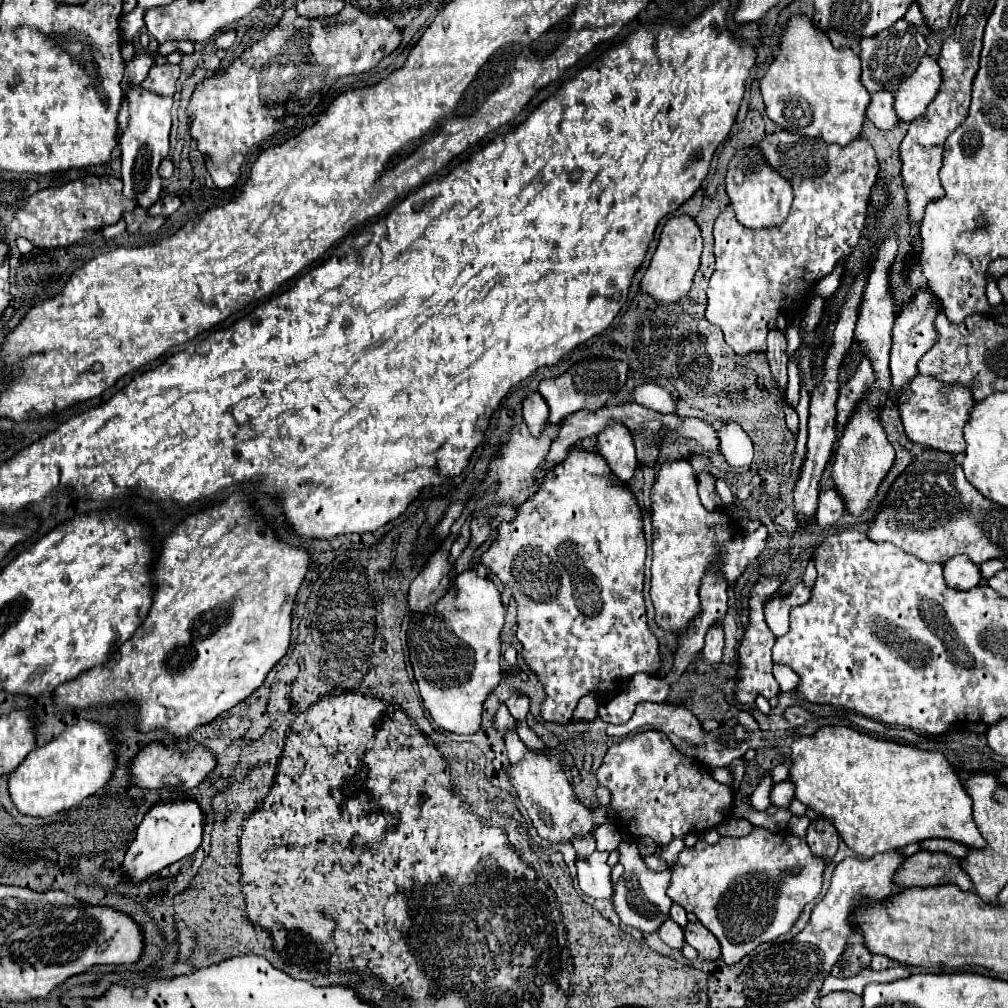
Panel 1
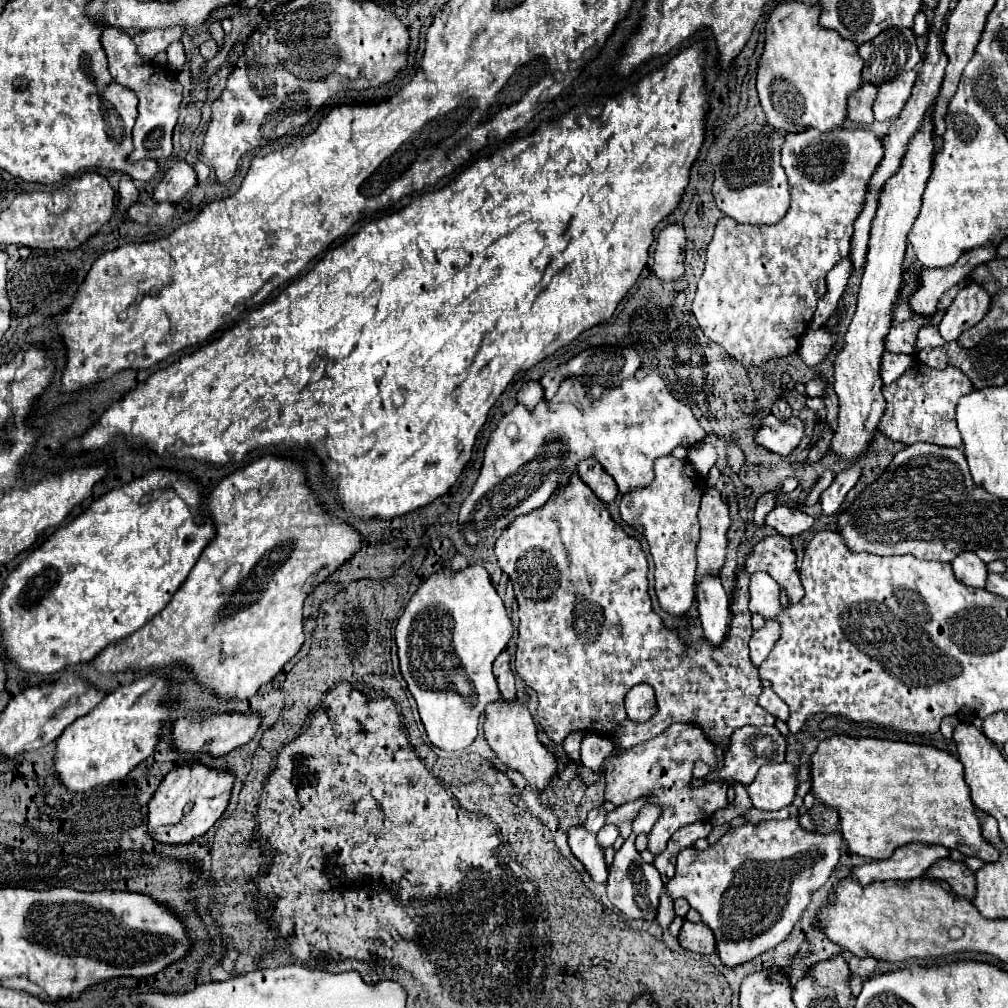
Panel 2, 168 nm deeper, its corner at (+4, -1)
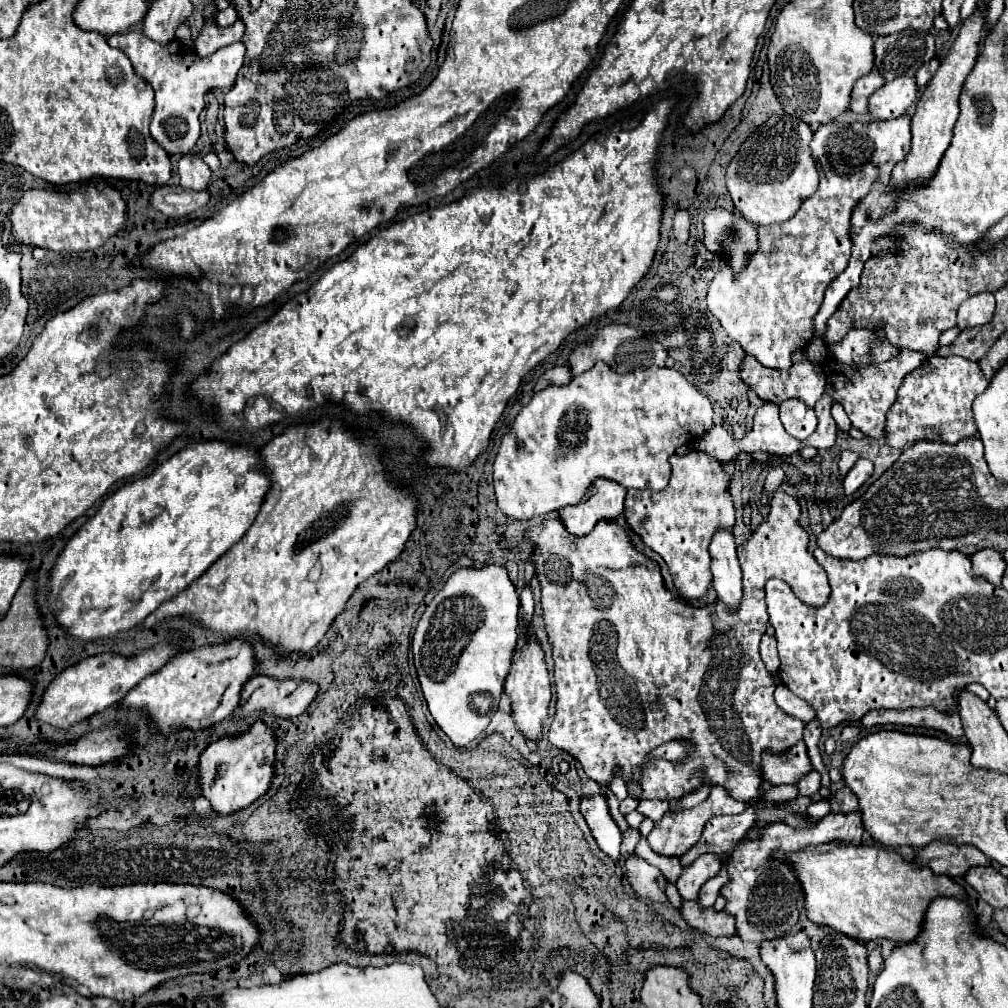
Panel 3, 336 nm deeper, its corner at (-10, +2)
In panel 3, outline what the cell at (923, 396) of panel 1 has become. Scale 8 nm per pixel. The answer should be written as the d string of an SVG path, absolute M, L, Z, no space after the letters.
M930 356L920 368L910 372L900 390L898 398L886 414L884 442L892 448L906 448L918 440L936 440L954 444L962 438L976 436L976 424L972 416L972 400L984 392L988 380L980 366L962 356Z

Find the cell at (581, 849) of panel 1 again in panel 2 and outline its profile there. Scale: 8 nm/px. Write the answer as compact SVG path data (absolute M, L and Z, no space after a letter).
M604 807L592 809L592 811L588 813L588 819L586 819L584 827L586 827L588 831L594 831L594 833L598 833L598 831L600 831L600 829L606 825L606 815L608 815L608 811L606 811Z

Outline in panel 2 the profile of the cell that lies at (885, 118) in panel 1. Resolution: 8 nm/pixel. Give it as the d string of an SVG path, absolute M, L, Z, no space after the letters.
M862 83L860 89L850 93L850 97L848 97L848 119L862 127L872 125L874 123L874 117L872 117L874 99L876 99L876 87Z

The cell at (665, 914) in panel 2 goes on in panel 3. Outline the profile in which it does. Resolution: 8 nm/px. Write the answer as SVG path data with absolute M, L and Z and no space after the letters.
M702 854L696 862L692 862L688 868L684 868L676 882L676 888L682 896L682 900L696 900L700 886L708 878L716 876L720 868L722 868L722 862L718 860L716 854Z

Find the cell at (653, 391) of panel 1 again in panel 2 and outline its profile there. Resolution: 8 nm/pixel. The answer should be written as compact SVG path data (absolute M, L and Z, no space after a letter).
M650 373L644 379L630 377L614 389L606 389L598 399L588 397L588 387L584 383L576 379L564 379L558 387L558 393L550 401L542 399L536 409L528 409L526 405L518 403L508 415L500 419L498 427L492 431L476 485L460 509L464 537L470 545L476 545L478 539L490 537L496 529L506 529L516 517L544 507L550 495L558 489L562 475L572 473L580 461L590 457L596 459L616 481L622 495L630 493L632 489L646 487L654 479L654 461L660 455L672 453L672 449L678 445L690 449L692 445L700 443L704 435L706 431L700 427L692 409L684 401L678 401L666 387L664 379L656 373Z

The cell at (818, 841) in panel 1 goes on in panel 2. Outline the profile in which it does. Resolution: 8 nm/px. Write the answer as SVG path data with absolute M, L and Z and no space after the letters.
M816 801L812 809L808 809L804 815L800 815L800 825L814 833L830 833L840 827L838 811Z

